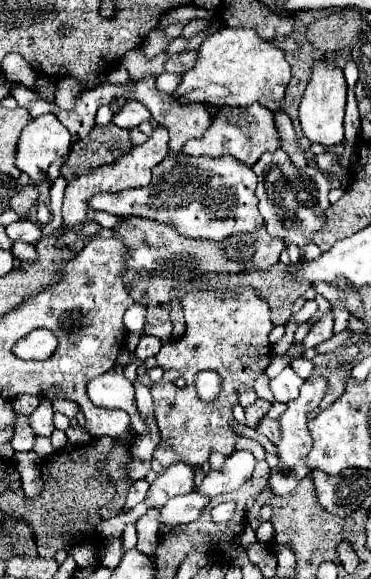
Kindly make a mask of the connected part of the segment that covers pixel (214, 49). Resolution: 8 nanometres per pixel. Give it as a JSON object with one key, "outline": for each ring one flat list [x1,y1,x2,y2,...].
{"outline":[[223,27,217,33,205,37,203,45,199,47,195,69,183,73,183,81,175,95,183,97,187,103,211,103,217,107,247,107,259,103,271,111,279,111,289,79,291,67,283,49,261,39,255,29]]}

